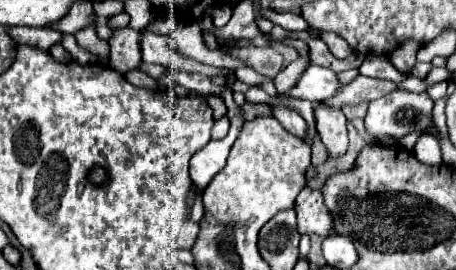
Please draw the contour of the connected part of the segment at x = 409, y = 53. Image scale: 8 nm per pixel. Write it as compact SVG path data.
M404 40L392 54L390 54L390 62L400 70L400 72L408 72L414 62L416 62L416 52L418 52L418 44L414 40Z

